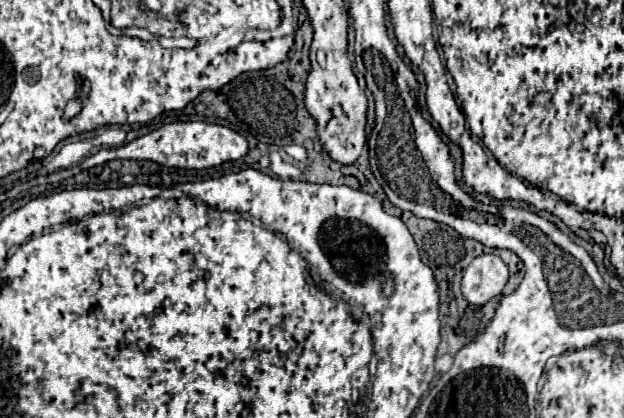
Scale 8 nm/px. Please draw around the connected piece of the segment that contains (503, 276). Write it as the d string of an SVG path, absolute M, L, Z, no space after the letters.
M482 254L470 262L462 278L462 294L470 304L486 304L490 298L500 296L508 282L508 266L496 254Z

